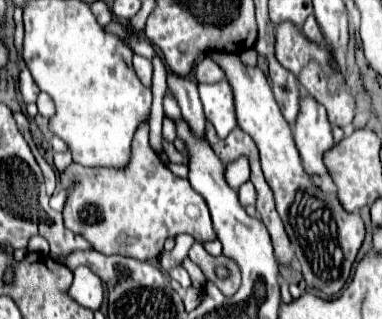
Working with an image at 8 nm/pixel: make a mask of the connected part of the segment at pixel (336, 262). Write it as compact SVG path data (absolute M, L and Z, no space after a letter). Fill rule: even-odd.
M212 51L206 55L214 55L214 61L224 69L226 79L234 89L238 127L246 131L260 149L264 177L274 191L278 215L296 251L306 285L326 295L340 293L350 277L352 263L364 241L364 221L360 213L346 213L334 195L322 193L310 181L310 175L304 171L300 153L294 145L290 125L274 101L272 87L260 67L242 65L240 57L234 53Z

